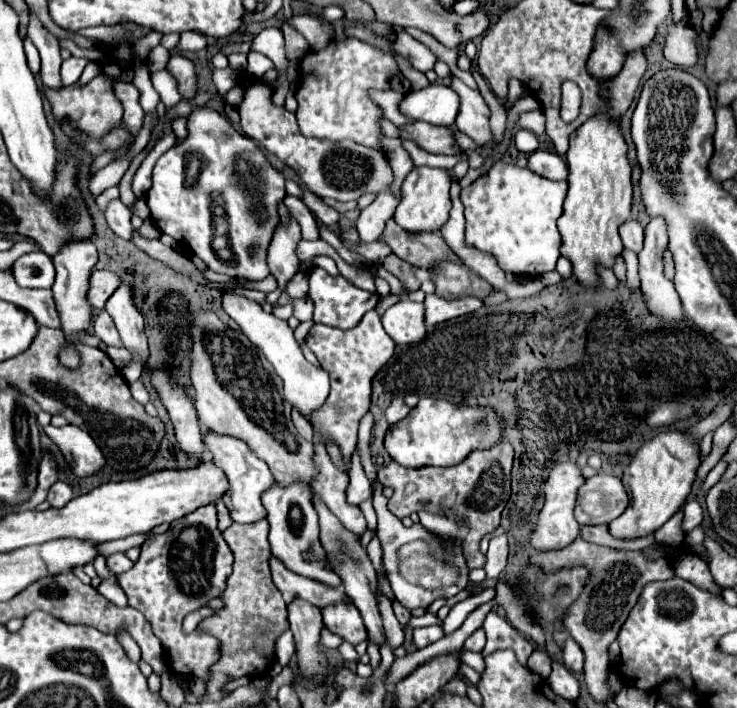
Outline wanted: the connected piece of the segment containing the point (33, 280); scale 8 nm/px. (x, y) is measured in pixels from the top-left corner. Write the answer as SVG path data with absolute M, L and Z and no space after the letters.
M28 252L14 262L12 274L16 282L24 288L50 288L56 272L48 254Z

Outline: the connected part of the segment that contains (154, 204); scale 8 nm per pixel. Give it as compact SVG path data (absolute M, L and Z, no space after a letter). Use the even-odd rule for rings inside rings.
M196 108L188 116L188 136L182 144L172 146L162 154L154 166L152 188L148 190L148 208L152 212L154 224L160 232L172 236L178 244L188 246L206 266L218 274L244 280L262 280L270 274L266 266L266 248L270 238L280 222L276 212L278 200L286 196L284 176L276 172L258 146L232 128L224 114L218 114L210 108ZM236 162L258 162L258 168L266 168L266 176L260 170L262 196L260 206L254 204L248 194L242 176L236 172ZM218 216L224 216L228 222L228 242L234 252L232 262L222 262L212 250L214 222Z

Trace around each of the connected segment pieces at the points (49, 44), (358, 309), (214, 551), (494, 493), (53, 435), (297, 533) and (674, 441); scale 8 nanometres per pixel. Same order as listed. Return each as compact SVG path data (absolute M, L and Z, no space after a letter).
M28 10L30 14L30 22L28 22L28 40L32 40L32 44L38 48L40 58L42 58L42 68L40 68L40 76L42 82L48 88L62 88L60 82L60 48L58 48L58 38L40 22L40 18Z
M310 268L310 290L308 290L308 298L314 302L314 322L320 322L320 324L328 324L328 326L334 326L334 328L340 328L340 330L348 330L348 328L354 328L360 318L372 310L378 302L378 296L376 294L370 294L362 288L356 288L354 284L346 282L344 276L330 276L326 270L322 268Z
M210 502L172 522L168 532L146 538L140 558L128 572L118 576L118 584L126 592L128 604L148 618L154 634L160 638L168 668L174 676L204 680L208 668L216 662L220 642L210 634L184 634L182 620L210 598L220 596L230 572L232 552L224 542L222 532L216 528L216 506Z
M502 438L498 444L476 450L464 458L464 462L446 468L404 468L398 462L390 462L378 470L378 478L384 486L392 486L394 494L388 502L388 508L394 516L404 518L412 516L418 510L430 510L446 516L454 516L456 520L468 522L468 532L464 536L464 556L470 568L484 566L486 558L478 550L478 542L500 526L500 514L510 498L510 470L512 470L514 450L512 444Z
M48 424L48 426L44 426L44 432L62 450L62 454L70 460L72 472L76 476L90 476L106 464L100 448L96 446L96 442L92 440L92 436L86 430L72 426L72 424L66 424L62 428Z
M274 482L272 488L268 488L262 494L262 504L268 512L268 522L270 522L270 534L268 534L268 542L272 546L272 554L278 556L286 568L290 568L296 574L320 580L324 584L330 586L338 586L340 584L340 576L320 568L320 566L312 566L306 564L302 560L302 552L312 548L316 554L324 554L320 540L318 540L318 518L316 518L316 508L312 502L312 492L308 490L308 486L304 482L292 482L290 486L280 486L278 482Z
M662 432L656 438L648 440L632 458L628 468L622 474L622 482L630 494L630 504L620 518L614 518L608 524L608 530L614 538L646 538L652 536L672 514L676 514L686 496L690 494L696 468L700 464L700 442L692 440L684 432Z

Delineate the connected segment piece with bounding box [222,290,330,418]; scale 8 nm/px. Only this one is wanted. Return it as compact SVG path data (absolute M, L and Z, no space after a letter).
M224 290L222 292L222 310L232 320L236 320L240 330L248 336L248 340L252 344L256 344L264 352L268 362L274 366L276 374L284 380L284 398L292 406L296 406L306 418L310 418L310 412L314 408L318 408L326 400L326 396L330 392L330 380L328 380L328 372L326 370L312 366L304 358L302 350L298 348L298 344L294 340L294 334L292 334L292 328L288 326L288 322L276 318L274 314L264 312L258 302L252 302L246 296L236 294L232 290Z

